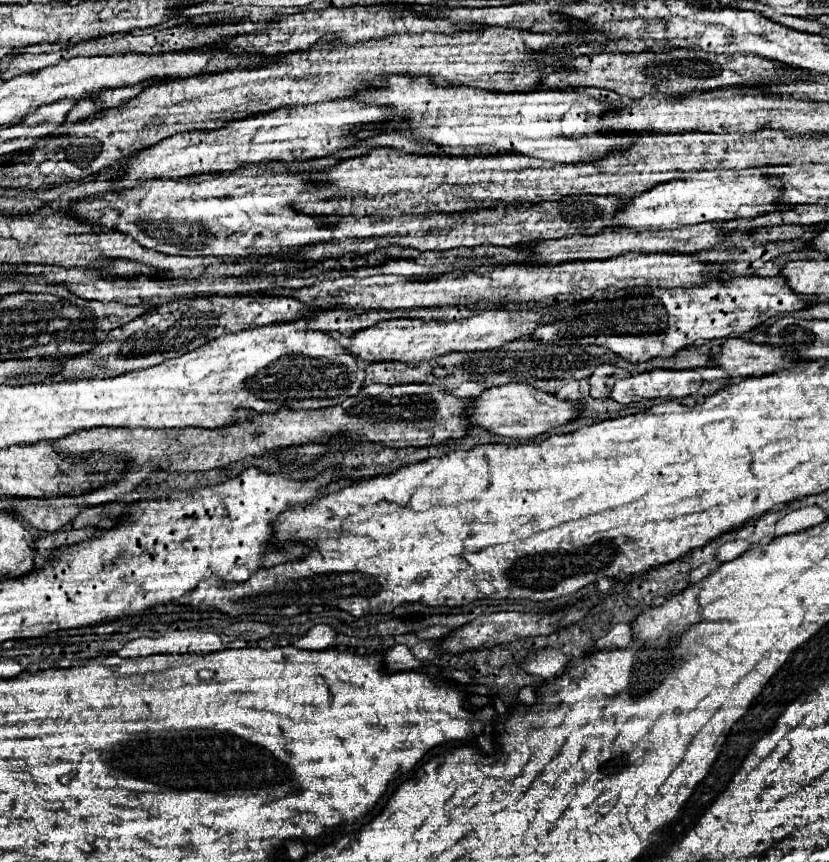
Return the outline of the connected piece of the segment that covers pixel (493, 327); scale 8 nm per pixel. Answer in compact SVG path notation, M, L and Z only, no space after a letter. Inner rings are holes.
M484 310L468 320L454 320L454 322L442 322L442 320L416 320L416 318L394 318L394 320L382 320L376 322L370 328L358 330L350 336L350 346L346 352L350 352L354 358L366 360L366 362L402 362L402 364L422 364L430 362L432 358L438 358L448 352L472 352L472 350L492 350L500 348L512 340L530 336L534 328L542 322L552 322L552 314L540 314L540 312L506 312L506 310Z

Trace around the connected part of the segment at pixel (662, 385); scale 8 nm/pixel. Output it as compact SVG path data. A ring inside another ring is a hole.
M648 370L618 380L610 398L620 404L640 402L644 398L684 398L696 394L702 380L688 380L686 370Z

